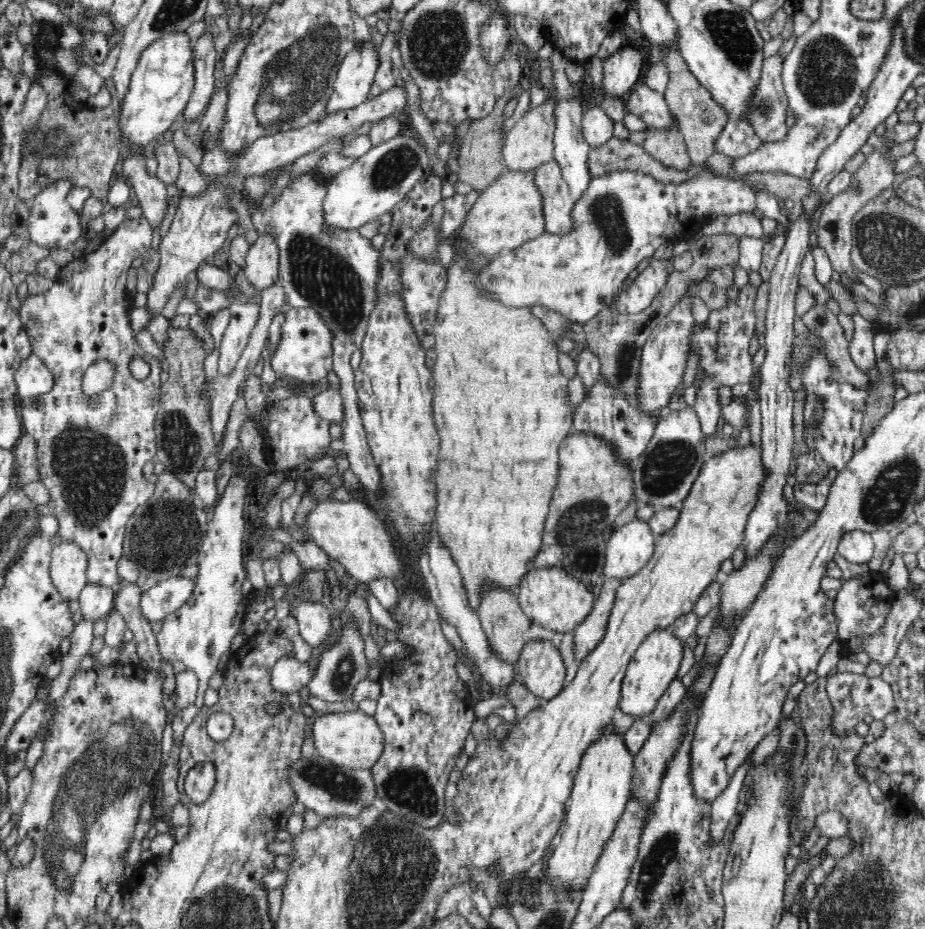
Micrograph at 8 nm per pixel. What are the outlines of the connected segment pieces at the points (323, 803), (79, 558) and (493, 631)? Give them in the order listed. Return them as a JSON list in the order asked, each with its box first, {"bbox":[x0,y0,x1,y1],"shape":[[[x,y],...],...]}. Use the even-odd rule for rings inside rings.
[{"bbox":[288,754,378,817],"shape":[[[314,754],[309,758],[302,756],[296,764],[292,764],[288,768],[288,777],[290,777],[290,785],[292,785],[294,795],[296,795],[296,808],[314,810],[321,817],[358,816],[364,808],[378,804],[376,783],[374,783],[374,775],[372,775],[370,769],[353,769],[350,767],[336,766],[320,755]]]},{"bbox":[49,542,88,599],"shape":[[[75,542],[52,545],[49,576],[62,599],[79,599],[87,586],[88,563],[87,554]]]},{"bbox":[477,586,534,666],"shape":[[[490,586],[490,588],[486,588],[480,594],[480,600],[482,602],[480,602],[480,610],[478,610],[477,614],[490,647],[493,652],[499,655],[503,662],[511,664],[511,666],[516,665],[524,646],[533,636],[534,627],[531,621],[524,615],[516,594],[511,592],[511,590]]]}]

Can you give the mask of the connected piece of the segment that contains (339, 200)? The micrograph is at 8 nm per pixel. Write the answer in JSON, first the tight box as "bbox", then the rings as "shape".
{"bbox":[322,134,429,230],"shape":[[[398,134],[388,142],[373,146],[364,156],[355,158],[349,168],[338,172],[327,186],[322,208],[324,225],[330,229],[358,230],[366,223],[372,223],[378,216],[391,212],[412,192],[428,165],[429,155],[424,144],[413,136]]]}

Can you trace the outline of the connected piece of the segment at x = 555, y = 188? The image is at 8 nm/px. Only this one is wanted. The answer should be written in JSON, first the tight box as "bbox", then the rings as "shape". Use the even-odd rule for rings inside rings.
{"bbox":[534,159,576,235],"shape":[[[554,159],[535,170],[534,183],[542,193],[545,232],[552,235],[569,234],[572,230],[570,214],[576,198],[563,180],[561,169]]]}

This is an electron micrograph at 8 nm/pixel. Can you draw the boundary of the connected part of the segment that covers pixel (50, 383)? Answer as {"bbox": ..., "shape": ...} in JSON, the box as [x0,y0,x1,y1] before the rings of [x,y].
{"bbox":[15,353,55,398],"shape":[[[34,353],[22,360],[15,374],[18,398],[35,398],[50,392],[55,386],[50,369]]]}

